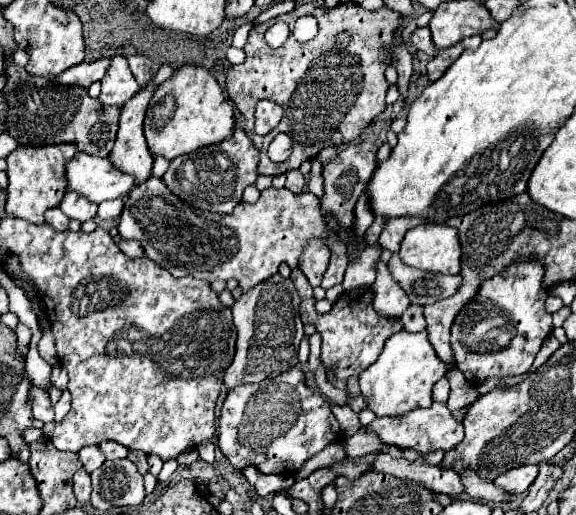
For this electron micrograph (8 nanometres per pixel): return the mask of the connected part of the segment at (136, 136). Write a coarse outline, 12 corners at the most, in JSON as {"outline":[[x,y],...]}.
{"outline":[[156,84],[122,106],[108,156],[140,186],[152,176],[142,122]]}

